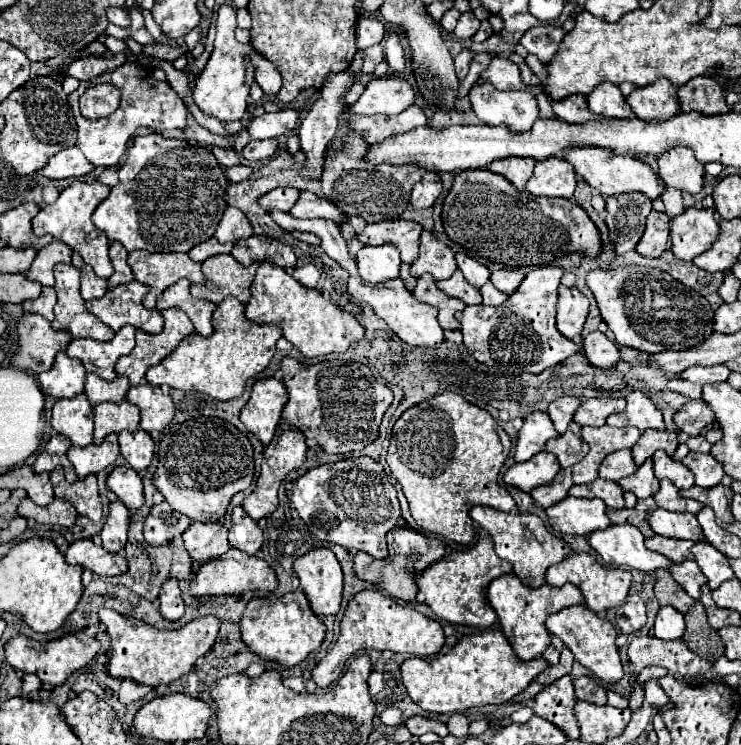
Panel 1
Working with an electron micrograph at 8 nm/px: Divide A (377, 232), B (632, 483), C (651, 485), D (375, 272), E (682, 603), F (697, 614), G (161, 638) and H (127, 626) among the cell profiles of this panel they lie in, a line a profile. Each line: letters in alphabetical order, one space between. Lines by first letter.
A
B C
D
E
F
G H

